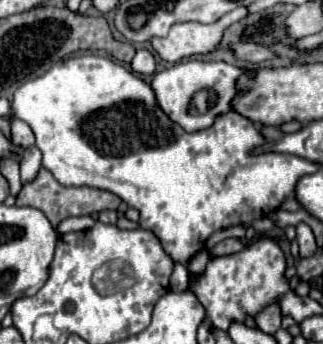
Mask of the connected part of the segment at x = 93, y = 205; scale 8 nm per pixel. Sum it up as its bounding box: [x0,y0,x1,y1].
[16,169,122,229]

